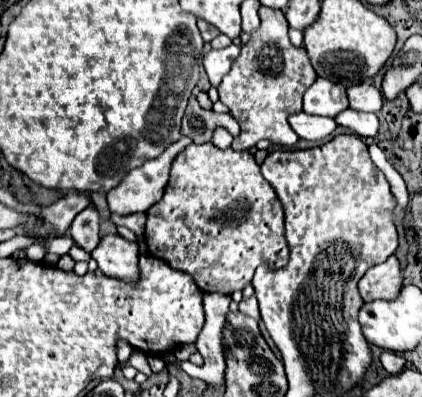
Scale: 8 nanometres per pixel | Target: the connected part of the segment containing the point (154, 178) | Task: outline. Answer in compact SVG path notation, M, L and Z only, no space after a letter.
M181 136L173 146L169 146L169 150L165 150L165 154L161 154L161 158L155 158L153 162L145 162L143 166L131 170L123 182L119 186L115 186L113 190L107 192L107 204L109 204L109 210L113 214L133 214L133 212L147 212L155 202L161 200L163 196L163 190L167 186L167 180L169 180L169 168L171 168L171 162L175 160L175 156L185 150L187 146L191 144L191 138L185 138Z

